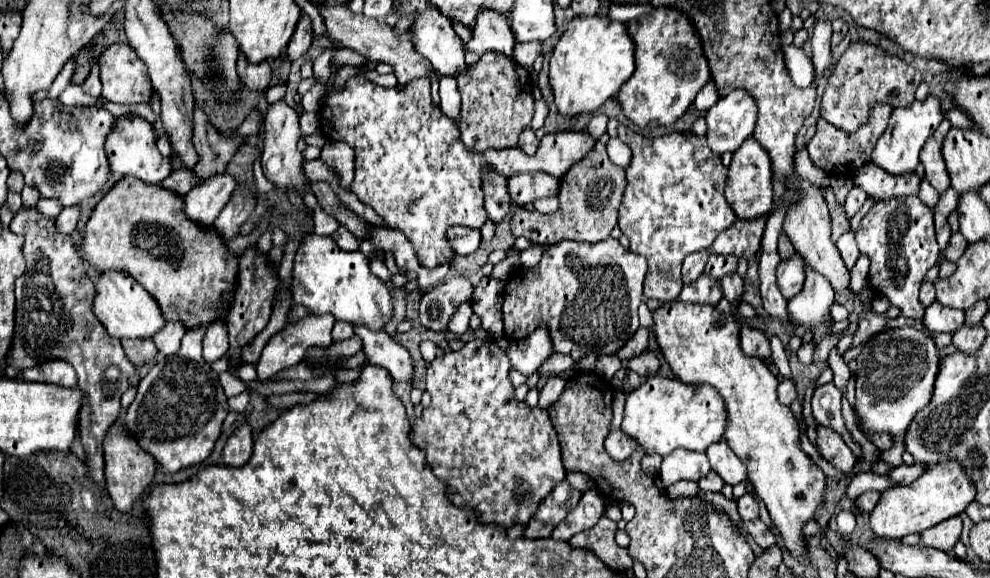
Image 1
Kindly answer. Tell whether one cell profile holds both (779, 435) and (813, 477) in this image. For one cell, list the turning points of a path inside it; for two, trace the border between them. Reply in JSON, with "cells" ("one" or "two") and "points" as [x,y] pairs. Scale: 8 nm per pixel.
{"cells":"one","points":[[782,451],[795,454],[810,477]]}

